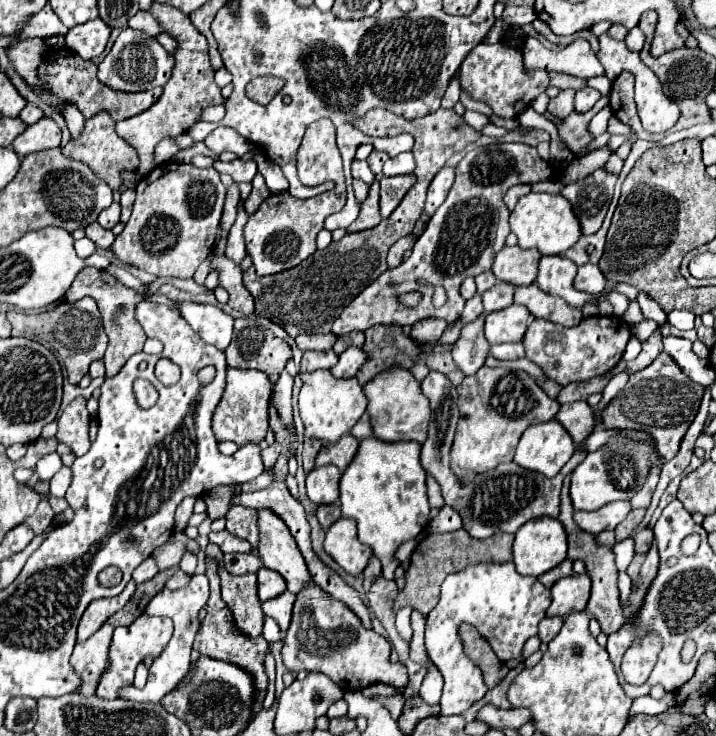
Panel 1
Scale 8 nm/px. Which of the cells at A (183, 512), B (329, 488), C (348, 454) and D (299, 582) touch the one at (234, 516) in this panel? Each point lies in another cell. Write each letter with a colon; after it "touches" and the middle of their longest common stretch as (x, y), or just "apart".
A: apart
B: apart
C: apart
D: touches (258, 530)

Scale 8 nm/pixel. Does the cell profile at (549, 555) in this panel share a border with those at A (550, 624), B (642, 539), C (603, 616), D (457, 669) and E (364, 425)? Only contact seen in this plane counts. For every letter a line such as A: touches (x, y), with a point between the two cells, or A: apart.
A: apart
B: apart
C: touches (566, 535)
D: touches (521, 573)
E: apart

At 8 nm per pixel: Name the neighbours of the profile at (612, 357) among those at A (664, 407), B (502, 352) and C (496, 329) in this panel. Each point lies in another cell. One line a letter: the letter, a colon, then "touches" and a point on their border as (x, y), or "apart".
A: apart
B: touches (523, 348)
C: touches (526, 330)

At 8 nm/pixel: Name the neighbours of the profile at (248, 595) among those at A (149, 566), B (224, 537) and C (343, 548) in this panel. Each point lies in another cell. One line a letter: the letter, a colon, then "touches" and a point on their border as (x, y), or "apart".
A: apart
B: touches (217, 546)
C: apart

